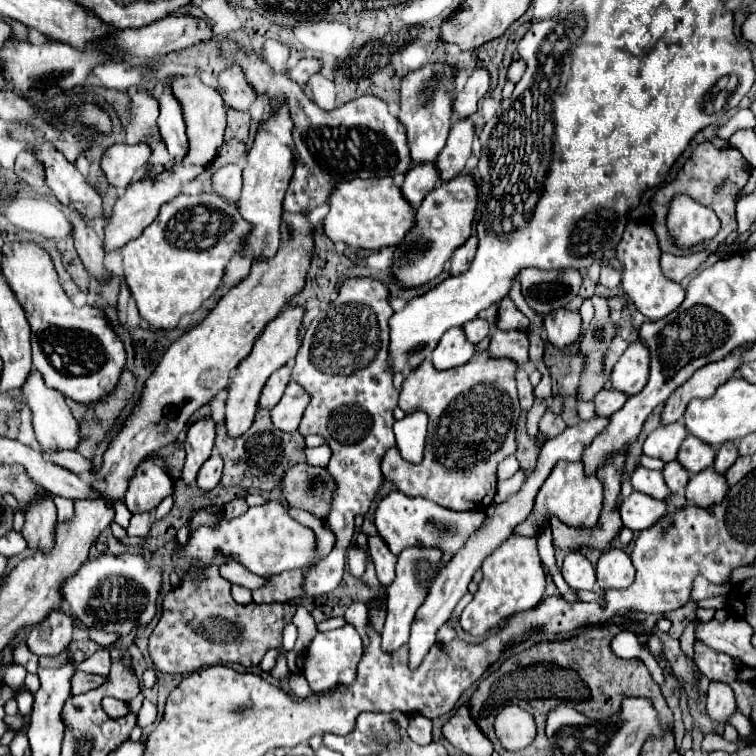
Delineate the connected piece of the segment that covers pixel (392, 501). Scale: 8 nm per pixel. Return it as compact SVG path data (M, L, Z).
M390 492L386 498L382 498L374 514L378 534L386 540L394 554L400 554L406 546L416 544L436 546L444 550L444 564L452 558L452 554L456 554L456 550L460 550L460 546L464 546L464 542L476 530L476 526L482 526L484 518L484 512L454 512L424 498L408 498L402 492Z

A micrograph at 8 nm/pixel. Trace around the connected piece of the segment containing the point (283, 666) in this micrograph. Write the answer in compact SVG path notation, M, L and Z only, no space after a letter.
M284 652L280 654L280 658L278 658L278 664L276 664L276 666L274 666L270 672L271 675L278 680L288 678L290 676L287 660L284 658Z

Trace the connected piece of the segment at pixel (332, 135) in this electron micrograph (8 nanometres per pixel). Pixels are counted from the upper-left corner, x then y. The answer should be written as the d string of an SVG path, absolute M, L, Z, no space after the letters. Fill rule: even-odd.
M224 38L220 54L222 58L232 60L236 66L242 68L248 84L254 88L256 94L268 96L272 112L276 112L282 104L286 104L290 110L290 118L294 122L292 138L296 154L294 174L284 198L286 212L300 212L308 216L316 206L324 202L334 182L338 180L380 178L402 174L408 170L410 154L404 126L388 112L386 102L382 102L380 98L362 96L326 112L318 108L286 74L276 74L262 58L252 60L252 56L234 40Z

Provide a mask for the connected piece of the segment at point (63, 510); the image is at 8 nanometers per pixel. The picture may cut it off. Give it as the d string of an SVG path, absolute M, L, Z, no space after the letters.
M58 495L53 497L53 501L57 509L57 520L59 522L67 522L70 520L74 513L73 501Z

